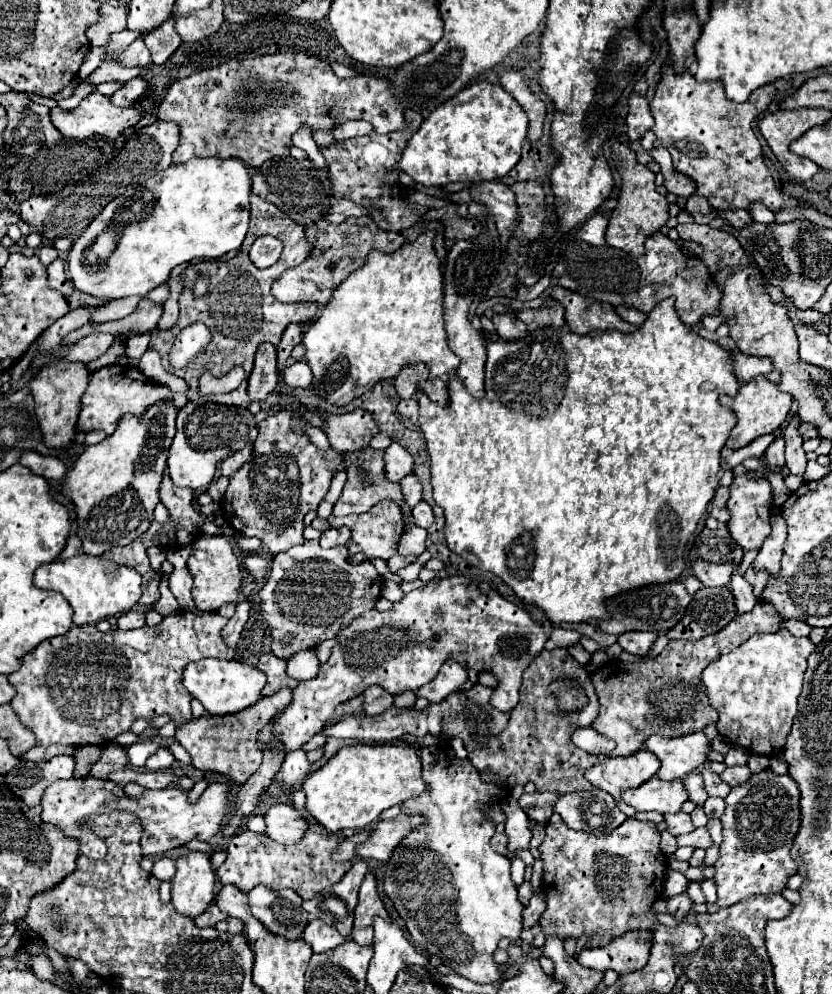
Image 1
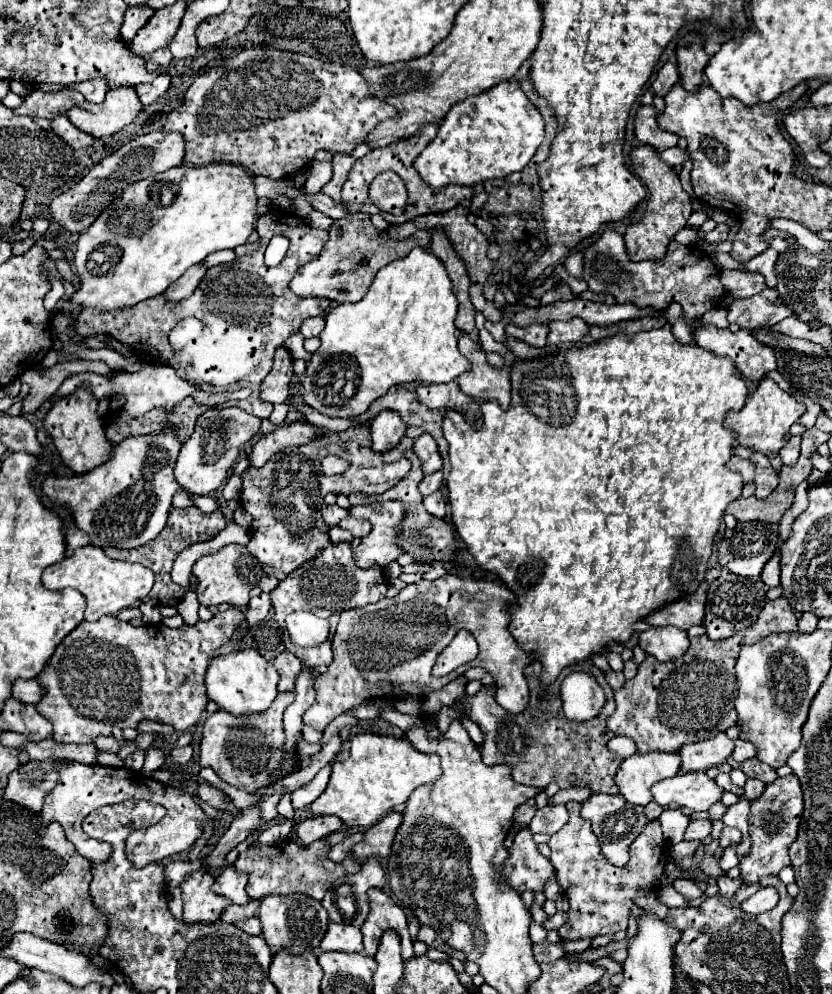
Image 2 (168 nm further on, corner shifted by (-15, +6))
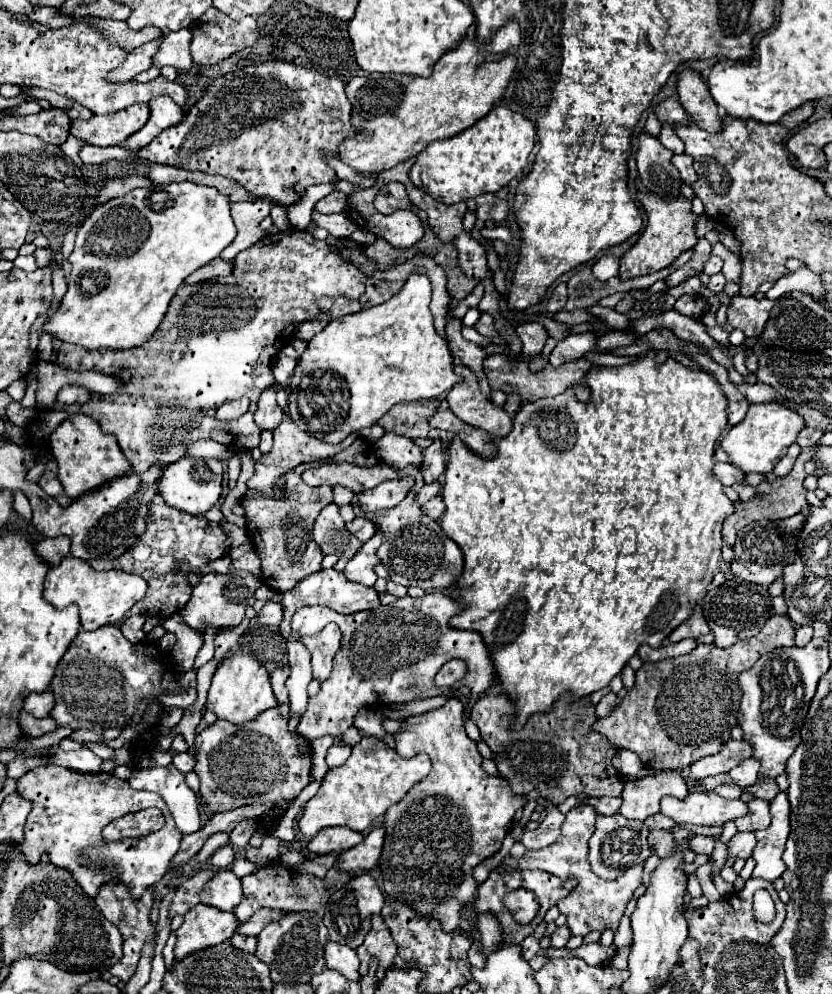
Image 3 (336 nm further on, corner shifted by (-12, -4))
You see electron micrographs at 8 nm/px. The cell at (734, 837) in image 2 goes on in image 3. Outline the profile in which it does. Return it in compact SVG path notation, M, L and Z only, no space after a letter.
M737 832L727 846L729 858L743 858L743 860L749 858L755 844L757 844L757 840L755 840L753 832Z

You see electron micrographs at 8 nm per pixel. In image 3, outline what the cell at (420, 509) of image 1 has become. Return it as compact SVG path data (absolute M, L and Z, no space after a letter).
M437 494L437 496L435 496L435 498L431 498L427 504L423 504L423 506L421 506L421 510L423 510L423 514L427 514L429 518L439 520L439 518L443 516L443 512L445 512L445 504L443 504L441 494Z

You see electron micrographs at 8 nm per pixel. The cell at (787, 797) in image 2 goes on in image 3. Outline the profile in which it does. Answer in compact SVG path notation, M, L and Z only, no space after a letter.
M779 792L775 800L771 800L771 824L765 830L755 830L757 846L753 850L753 858L757 862L753 870L753 878L763 878L773 882L785 872L785 864L781 860L785 842L789 836L789 816L791 806L785 792Z

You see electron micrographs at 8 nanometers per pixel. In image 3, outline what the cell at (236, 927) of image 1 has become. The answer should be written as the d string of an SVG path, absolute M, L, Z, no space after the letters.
M233 934L233 938L229 940L235 948L243 950L243 952L249 952L253 954L255 952L255 946L257 946L257 938L255 936L241 936L241 934Z

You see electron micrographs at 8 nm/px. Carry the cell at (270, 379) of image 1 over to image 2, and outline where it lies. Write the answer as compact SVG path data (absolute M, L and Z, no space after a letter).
M278 348L274 356L274 366L260 384L260 400L270 404L286 402L290 394L290 378L292 378L292 356L286 348Z

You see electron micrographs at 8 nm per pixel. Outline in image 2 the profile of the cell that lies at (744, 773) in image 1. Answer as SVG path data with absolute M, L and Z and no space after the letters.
M750 778L750 780L746 780L746 786L744 786L744 798L746 798L748 802L754 802L756 798L760 798L760 796L762 796L764 788L766 788L766 784L764 784L764 782Z

